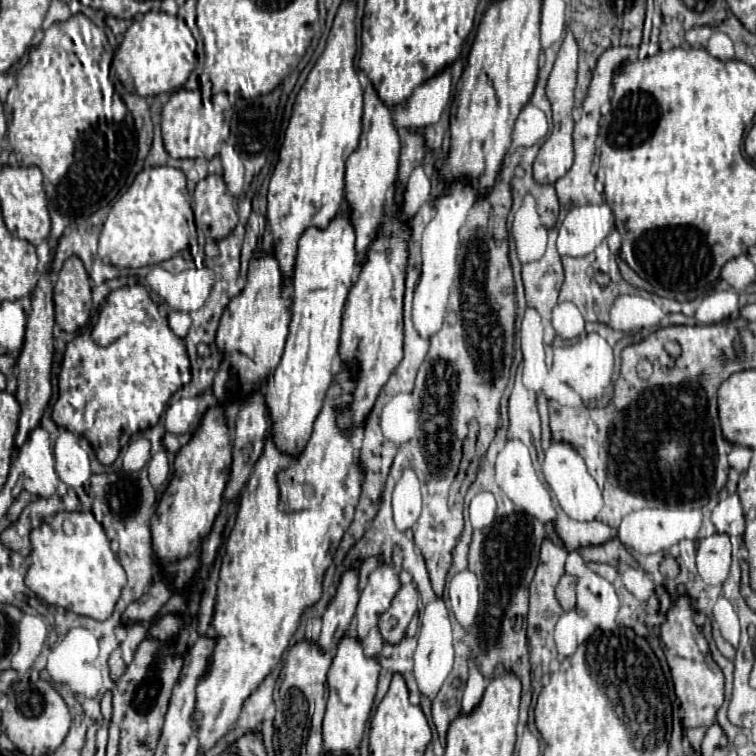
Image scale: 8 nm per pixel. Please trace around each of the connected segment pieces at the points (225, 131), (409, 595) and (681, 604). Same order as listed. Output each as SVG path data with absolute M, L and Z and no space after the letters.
M177 89L169 101L165 103L161 112L161 131L163 143L167 153L175 159L211 159L215 153L219 153L223 141L229 137L229 123L227 119L217 119L217 123L207 125L203 115L203 103L201 103L201 93L199 91L189 91L189 89Z
M413 583L403 585L391 601L391 607L379 617L379 631L387 643L397 643L405 637L407 625L417 613L419 593Z
M681 595L679 599L675 599L671 609L667 611L665 623L661 625L661 647L663 647L667 663L671 667L675 695L681 701L683 727L687 731L691 745L695 749L699 749L705 729L713 723L717 709L724 702L724 675L709 653L707 639L703 637L699 627L693 623L693 607L691 607L691 599L687 595Z

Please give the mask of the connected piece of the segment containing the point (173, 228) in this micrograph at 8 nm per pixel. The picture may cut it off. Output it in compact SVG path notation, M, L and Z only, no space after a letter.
M151 167L149 173L139 173L131 187L119 197L119 201L111 207L109 217L99 235L99 257L107 265L115 265L119 269L129 267L145 267L157 265L161 261L171 259L183 249L189 249L189 225L185 219L185 209L189 207L185 173L175 167Z

